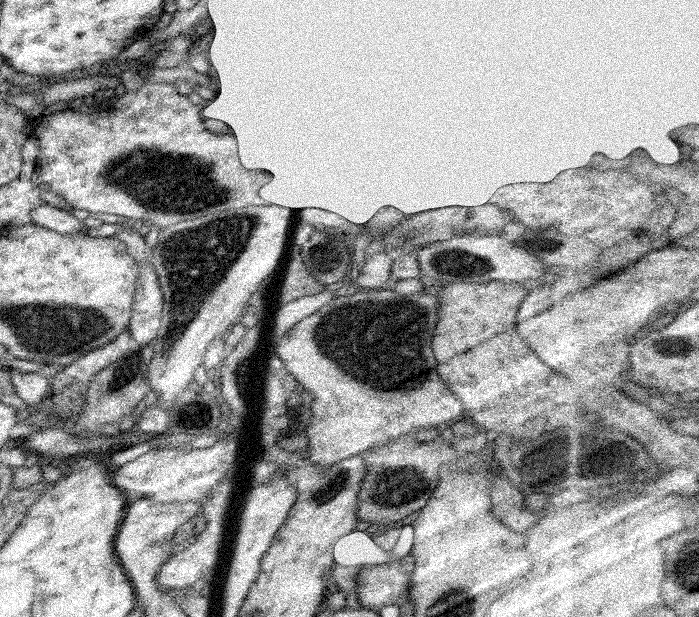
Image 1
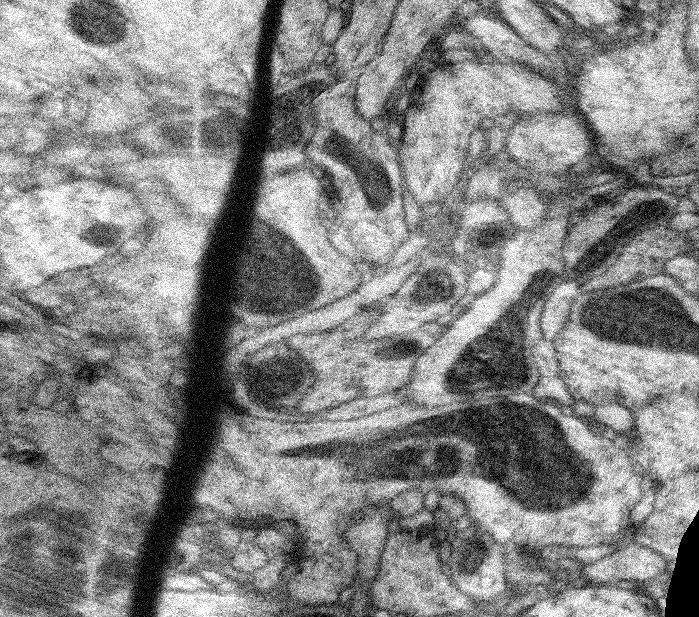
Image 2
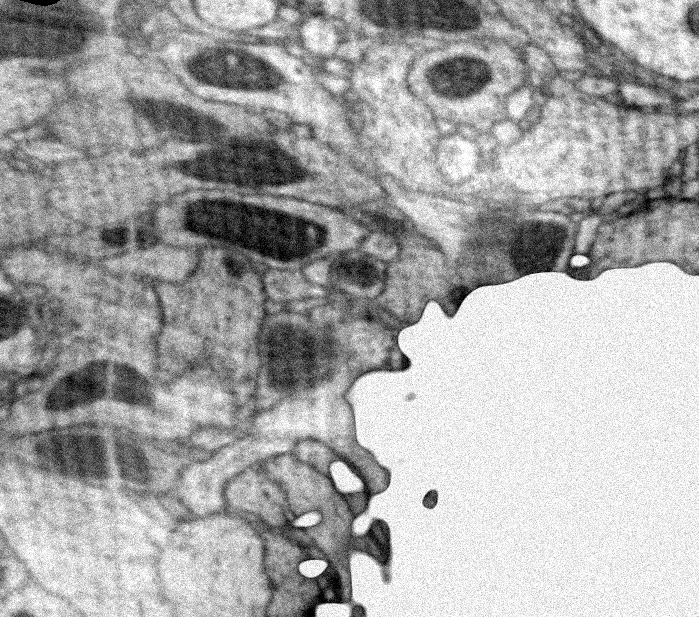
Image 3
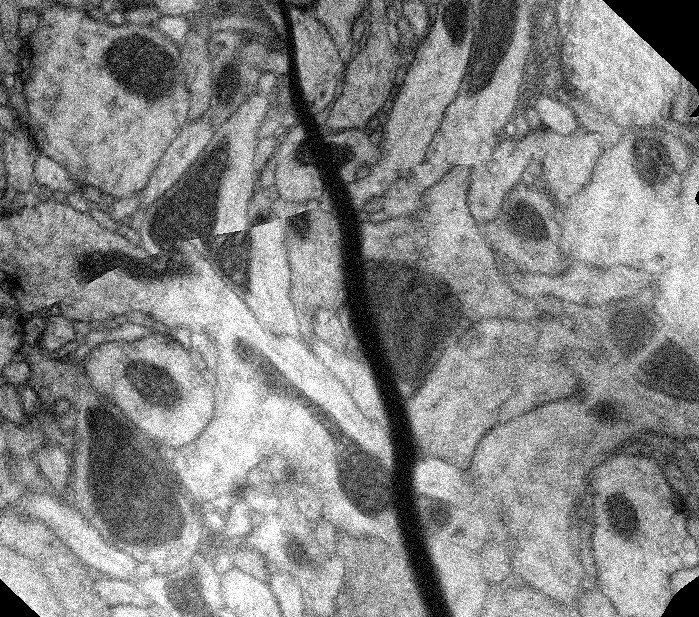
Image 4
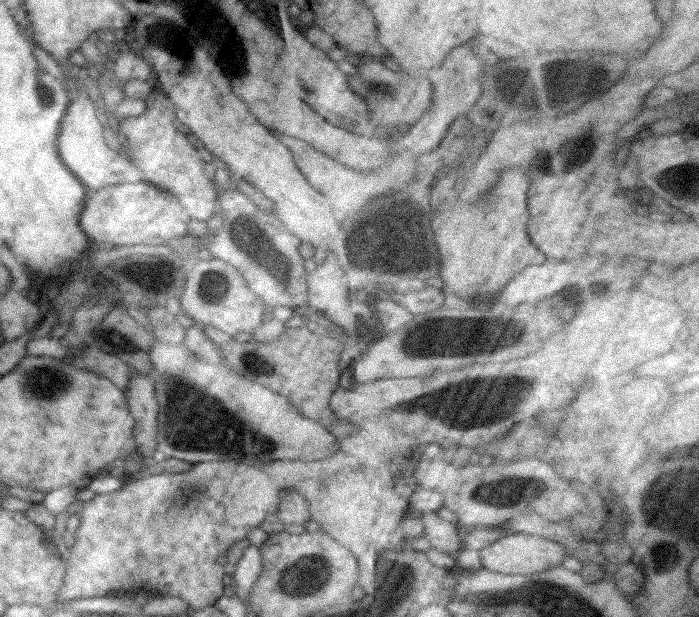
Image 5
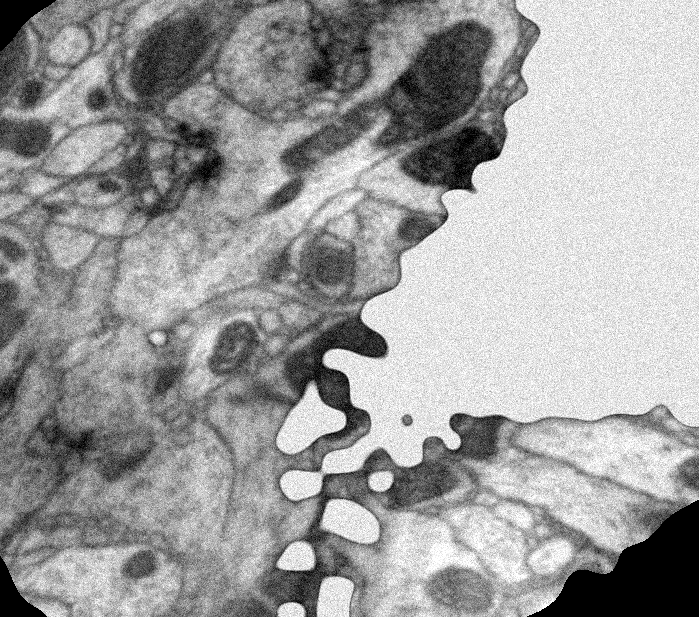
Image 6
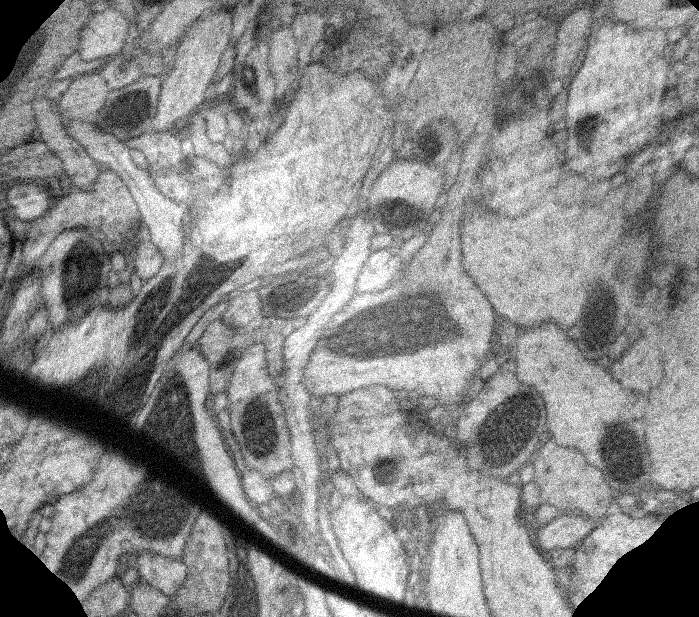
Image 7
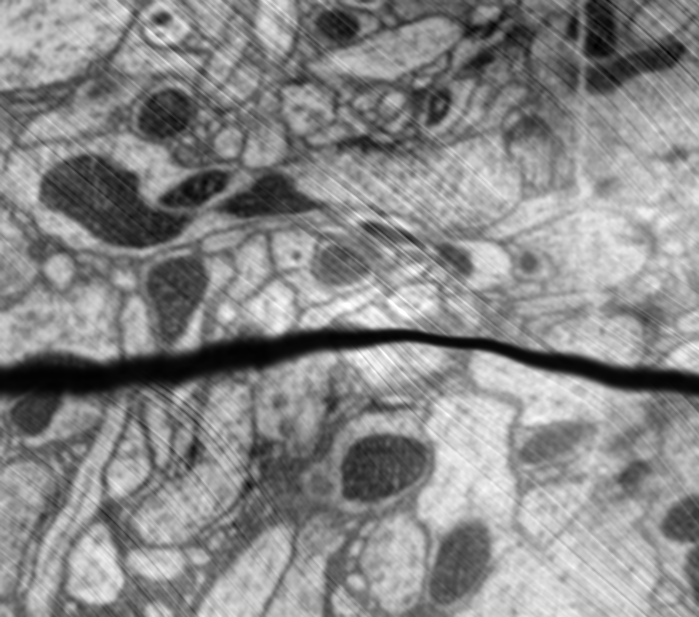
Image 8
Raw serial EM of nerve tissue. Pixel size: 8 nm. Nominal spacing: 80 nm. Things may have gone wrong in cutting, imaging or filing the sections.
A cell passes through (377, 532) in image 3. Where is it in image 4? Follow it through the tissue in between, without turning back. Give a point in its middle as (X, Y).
(396, 310)

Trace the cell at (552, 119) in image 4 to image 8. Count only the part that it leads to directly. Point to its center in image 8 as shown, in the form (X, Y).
(340, 604)

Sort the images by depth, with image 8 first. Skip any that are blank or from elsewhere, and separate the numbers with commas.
8, 7, 2, 6, 1, 4, 5, 3

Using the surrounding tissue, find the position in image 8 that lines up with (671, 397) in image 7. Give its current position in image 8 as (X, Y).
(544, 552)

